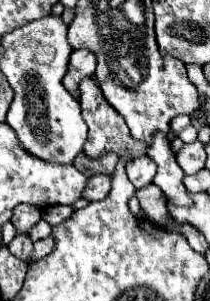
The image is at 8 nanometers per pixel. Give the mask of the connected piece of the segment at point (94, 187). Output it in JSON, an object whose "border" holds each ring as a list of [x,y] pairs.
{"border":[[[96,174],[90,178],[86,190],[84,190],[84,198],[94,202],[94,200],[102,200],[108,196],[112,186],[112,174]]]}

